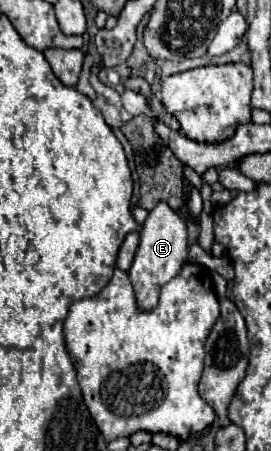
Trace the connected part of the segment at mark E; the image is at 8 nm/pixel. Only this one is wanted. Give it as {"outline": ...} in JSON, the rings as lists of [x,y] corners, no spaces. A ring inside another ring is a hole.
{"outline":[[[159,202],[143,222],[139,248],[135,252],[135,260],[129,268],[129,280],[133,284],[137,308],[143,312],[149,312],[157,306],[159,290],[163,284],[167,284],[171,278],[179,274],[183,264],[187,262],[187,226],[185,222],[165,204]]]}

